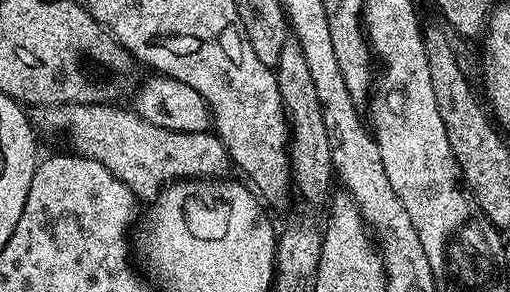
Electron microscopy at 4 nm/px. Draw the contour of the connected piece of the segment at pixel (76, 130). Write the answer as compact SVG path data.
M46 104L31 109L30 119L41 133L69 132L79 155L94 158L130 188L137 201L151 202L177 180L220 178L230 168L226 146L215 131L179 132L146 122L131 107L116 104Z

